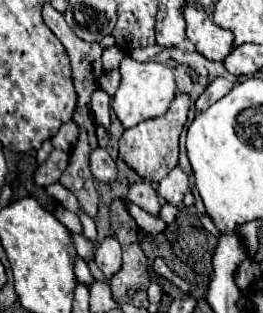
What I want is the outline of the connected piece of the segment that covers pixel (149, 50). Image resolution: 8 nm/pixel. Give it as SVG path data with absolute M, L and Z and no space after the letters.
M151 45L151 47L139 47L139 49L133 49L133 51L129 53L129 57L131 57L131 59L135 59L135 61L147 61L147 59L151 59L153 55L157 55L159 51L163 51L159 45Z

